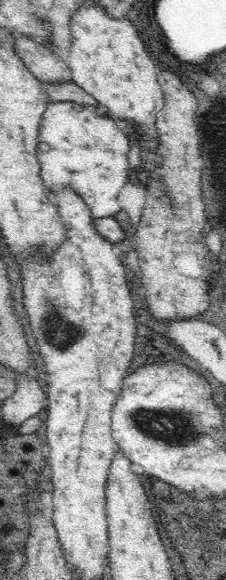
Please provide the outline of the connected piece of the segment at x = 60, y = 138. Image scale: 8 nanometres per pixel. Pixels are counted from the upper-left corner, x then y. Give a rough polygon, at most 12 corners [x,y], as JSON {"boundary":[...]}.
{"boundary":[[73,101],[39,128],[45,184],[71,184],[113,218],[129,178],[129,134]]}

